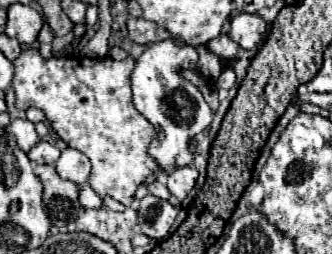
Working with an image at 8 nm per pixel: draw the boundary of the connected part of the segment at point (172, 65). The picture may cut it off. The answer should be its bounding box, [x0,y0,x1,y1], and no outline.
[132,38,214,174]

